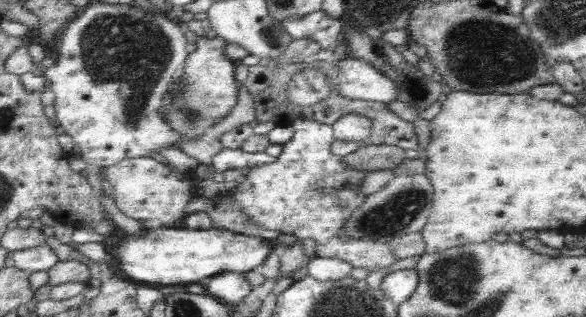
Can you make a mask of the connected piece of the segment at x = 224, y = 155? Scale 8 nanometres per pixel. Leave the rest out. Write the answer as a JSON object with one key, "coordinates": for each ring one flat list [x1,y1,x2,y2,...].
{"coordinates":[[221,148,213,158,211,158,211,168,215,172,225,172,231,168,251,168,259,164,267,164,276,161,276,157,271,157,263,152,245,152,240,148]]}

